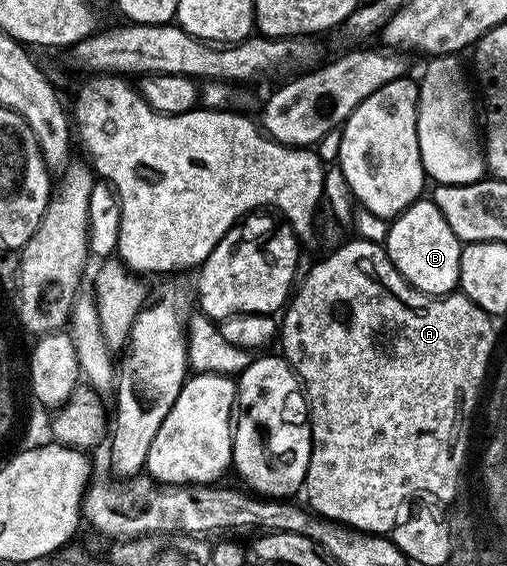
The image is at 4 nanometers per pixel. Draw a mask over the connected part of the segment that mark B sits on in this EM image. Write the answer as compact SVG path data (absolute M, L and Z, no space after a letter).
M431 200L412 202L397 218L391 219L389 226L392 227L386 241L388 259L412 289L439 296L453 293L459 287L462 243L454 232L450 232L446 216L438 212Z

